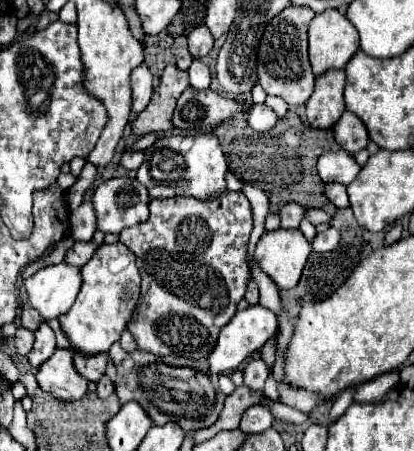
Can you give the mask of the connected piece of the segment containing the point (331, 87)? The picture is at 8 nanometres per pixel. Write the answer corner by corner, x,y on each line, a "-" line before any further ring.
328,70
316,78
316,88
306,102
306,116
314,128
332,128
344,114
344,70

